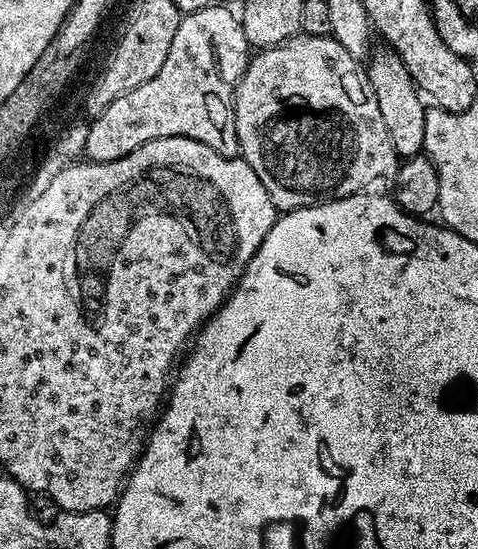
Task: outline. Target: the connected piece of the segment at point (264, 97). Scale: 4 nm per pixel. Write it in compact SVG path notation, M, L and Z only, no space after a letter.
M295 34L277 46L257 49L236 86L232 100L239 157L254 168L262 188L270 192L281 211L301 210L319 202L333 202L367 191L383 178L395 179L398 155L394 152L378 112L378 100L365 67L328 34Z

